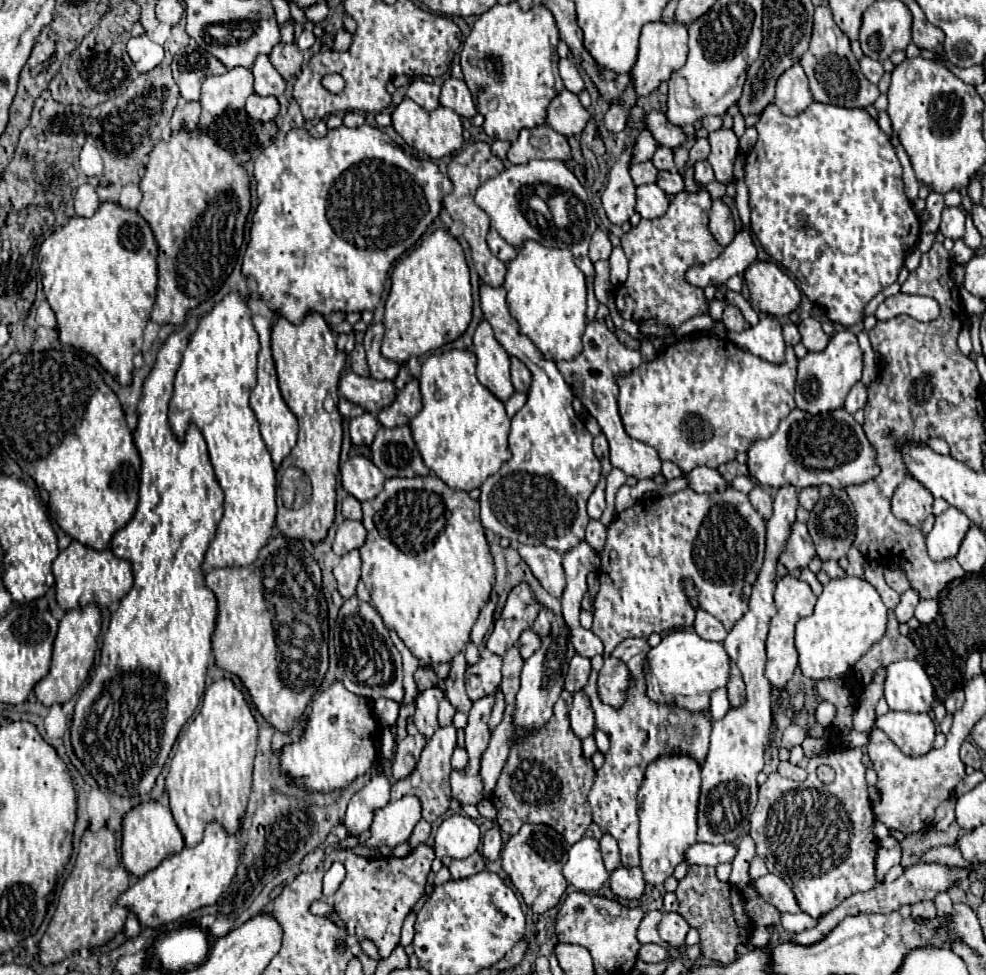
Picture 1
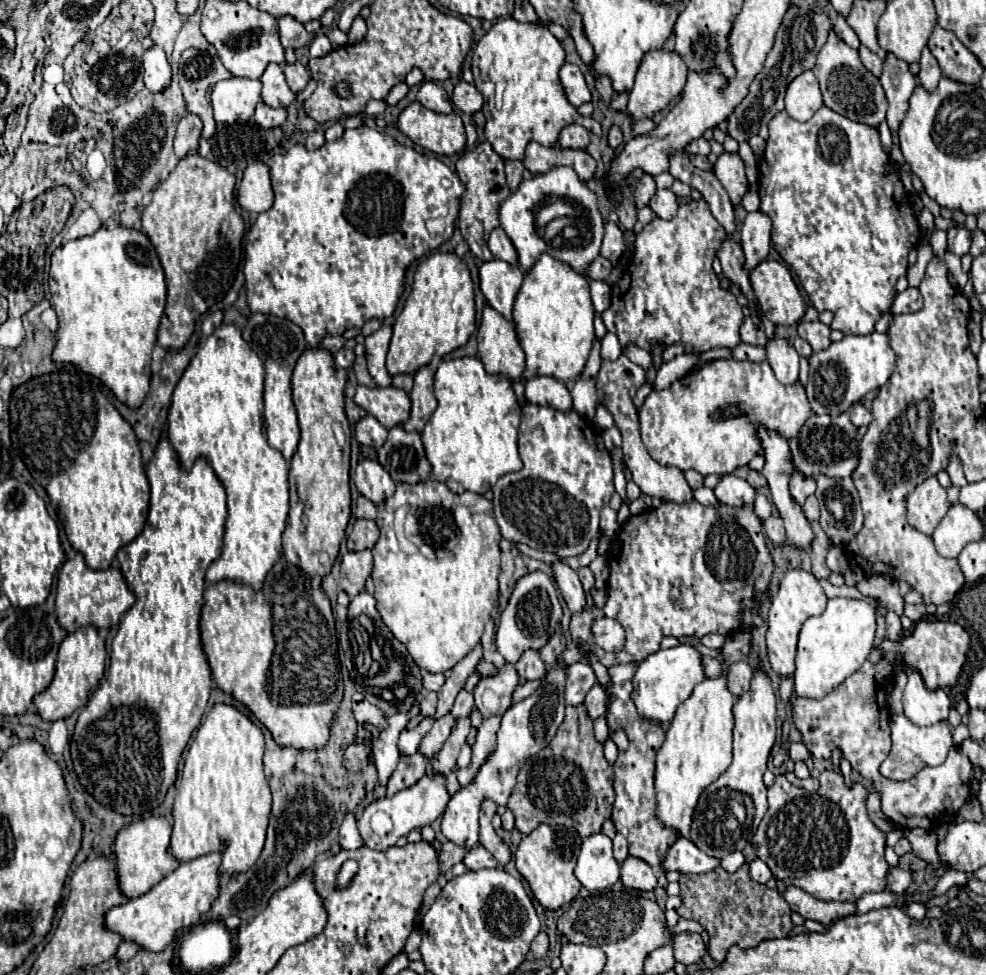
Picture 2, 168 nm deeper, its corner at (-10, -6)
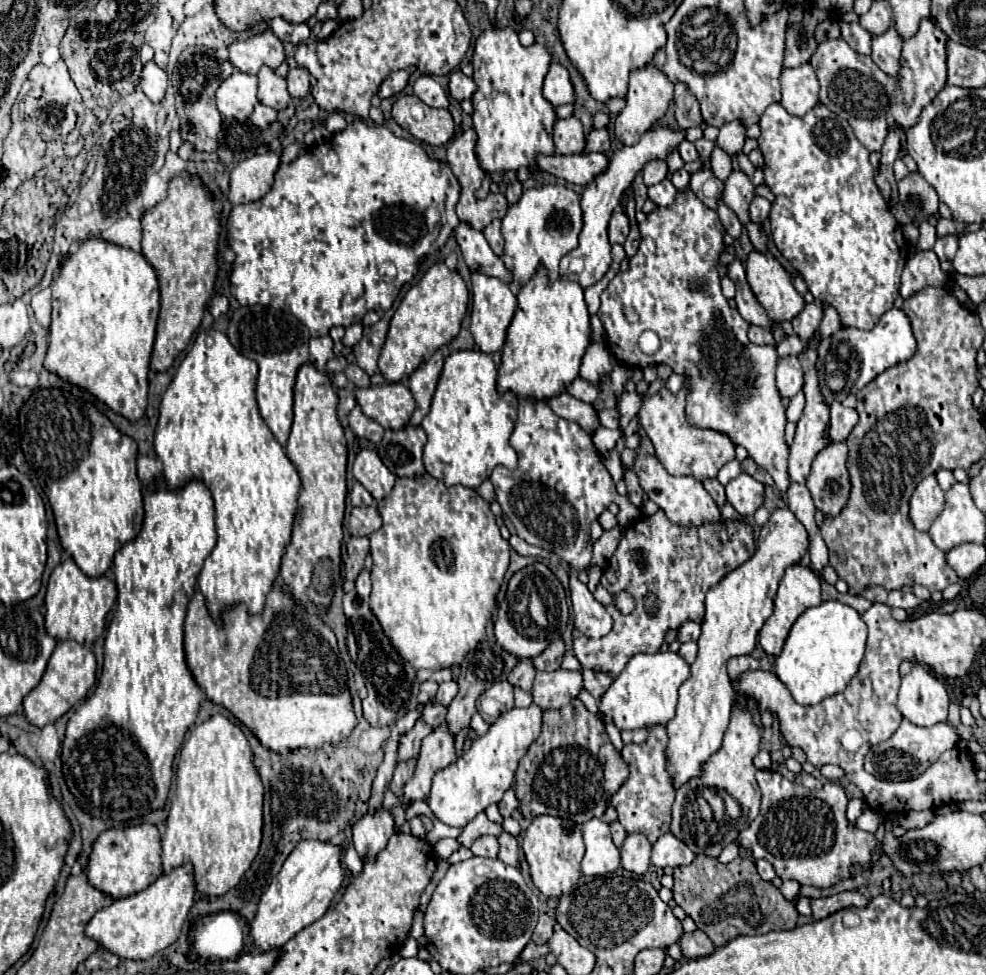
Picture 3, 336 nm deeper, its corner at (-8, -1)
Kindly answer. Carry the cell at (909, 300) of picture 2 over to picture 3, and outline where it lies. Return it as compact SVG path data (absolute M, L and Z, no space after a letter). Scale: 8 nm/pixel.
M919 251L913 257L909 257L905 263L899 295L903 299L909 299L927 285L945 287L947 281L949 281L949 275L945 275L939 269L939 259L935 251Z

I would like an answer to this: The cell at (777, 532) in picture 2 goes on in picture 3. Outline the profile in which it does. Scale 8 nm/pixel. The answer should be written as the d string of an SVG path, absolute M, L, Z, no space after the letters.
M787 507L777 509L761 527L755 557L731 571L717 587L707 591L703 633L697 641L699 653L691 665L691 679L687 679L679 689L677 715L667 723L667 773L675 789L681 789L691 779L701 777L703 765L721 749L735 695L733 683L727 675L727 661L737 655L751 655L757 645L759 629L773 613L777 585L785 569L799 563L807 553L807 547L809 537L805 527Z

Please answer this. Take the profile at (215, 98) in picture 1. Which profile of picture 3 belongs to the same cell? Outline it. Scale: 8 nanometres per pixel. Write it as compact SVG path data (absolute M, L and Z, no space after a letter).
M233 71L215 93L217 109L227 119L245 121L257 103L257 77Z

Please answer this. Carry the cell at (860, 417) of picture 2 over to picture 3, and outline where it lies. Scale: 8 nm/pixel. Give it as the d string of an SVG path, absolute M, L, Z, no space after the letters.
M833 403L831 407L831 439L835 441L843 441L847 439L847 435L851 433L851 429L859 423L859 415L855 409L847 409L841 403Z

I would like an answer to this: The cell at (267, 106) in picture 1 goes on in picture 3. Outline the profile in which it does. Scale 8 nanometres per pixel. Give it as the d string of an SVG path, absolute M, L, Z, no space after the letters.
M257 103L255 109L253 109L253 113L251 113L251 123L255 127L259 127L259 129L265 129L273 121L277 121L277 111L271 109L271 107L267 107L267 105L263 105L263 103Z

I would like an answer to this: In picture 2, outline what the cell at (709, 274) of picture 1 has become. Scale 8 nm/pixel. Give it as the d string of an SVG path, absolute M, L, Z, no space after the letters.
M749 212L741 228L741 246L745 252L745 268L753 270L761 260L767 258L771 248L771 218L763 212Z

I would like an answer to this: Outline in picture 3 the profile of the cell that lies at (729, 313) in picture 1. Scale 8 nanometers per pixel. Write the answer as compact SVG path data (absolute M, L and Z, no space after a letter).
M751 325L751 327L749 327L749 339L751 339L751 343L755 343L755 345L775 345L773 335L771 335L767 329L757 327L757 325Z

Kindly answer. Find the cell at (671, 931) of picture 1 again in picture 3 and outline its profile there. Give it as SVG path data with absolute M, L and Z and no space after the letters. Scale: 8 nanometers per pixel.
M699 929L693 933L683 933L679 939L679 947L683 951L683 957L687 957L687 959L705 957L715 951L715 945L711 943L711 939Z

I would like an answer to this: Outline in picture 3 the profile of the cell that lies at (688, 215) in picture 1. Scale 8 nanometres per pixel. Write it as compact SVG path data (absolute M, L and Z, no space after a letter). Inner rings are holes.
M691 189L679 191L677 199L669 207L657 207L639 223L641 243L637 253L629 261L625 273L617 273L607 289L601 293L599 319L605 325L607 345L617 361L629 367L647 367L667 363L675 373L685 373L691 381L691 391L687 399L687 421L695 427L715 429L729 435L737 445L743 445L749 457L763 467L773 477L773 491L777 499L783 499L791 481L787 473L789 447L785 443L785 409L781 405L781 395L775 387L775 365L777 349L775 345L753 345L747 339L749 323L739 315L737 309L721 293L719 273L715 269L719 255L723 251L725 227L717 213L705 207ZM643 331L655 331L661 339L661 349L655 355L645 355L639 349L639 337Z

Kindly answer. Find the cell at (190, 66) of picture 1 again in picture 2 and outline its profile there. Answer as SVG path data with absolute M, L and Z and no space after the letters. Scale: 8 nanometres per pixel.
M185 50L179 58L179 84L185 96L187 112L197 114L203 120L201 138L215 134L215 120L211 110L211 88L219 80L231 78L231 72L221 64L219 56L211 56L201 50Z

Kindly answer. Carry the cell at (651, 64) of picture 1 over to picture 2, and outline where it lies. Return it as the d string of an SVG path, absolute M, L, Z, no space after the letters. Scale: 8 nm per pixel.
M655 50L647 52L643 56L643 62L639 66L639 72L635 76L635 86L629 92L629 106L627 106L627 116L631 120L641 120L641 118L653 118L657 112L661 112L673 98L677 98L687 80L687 66L683 58L677 52L665 52L665 50Z

